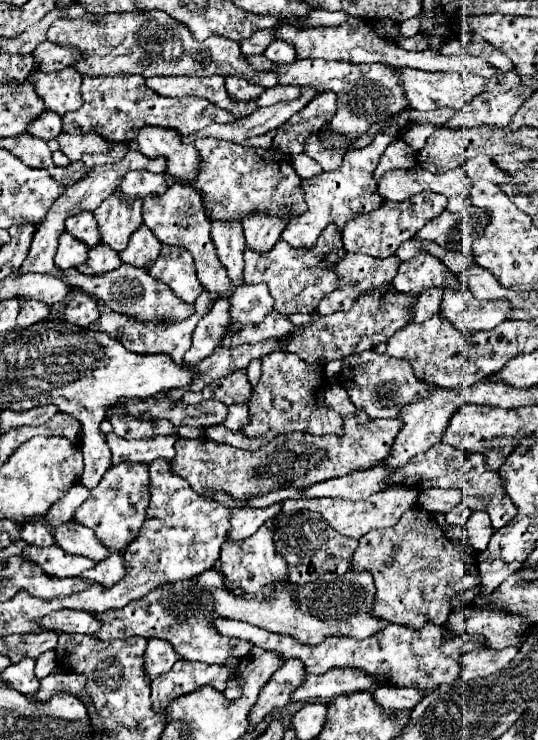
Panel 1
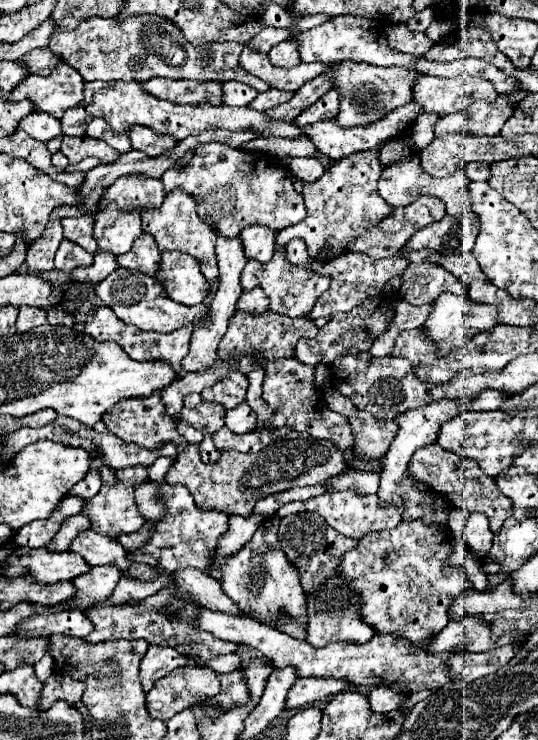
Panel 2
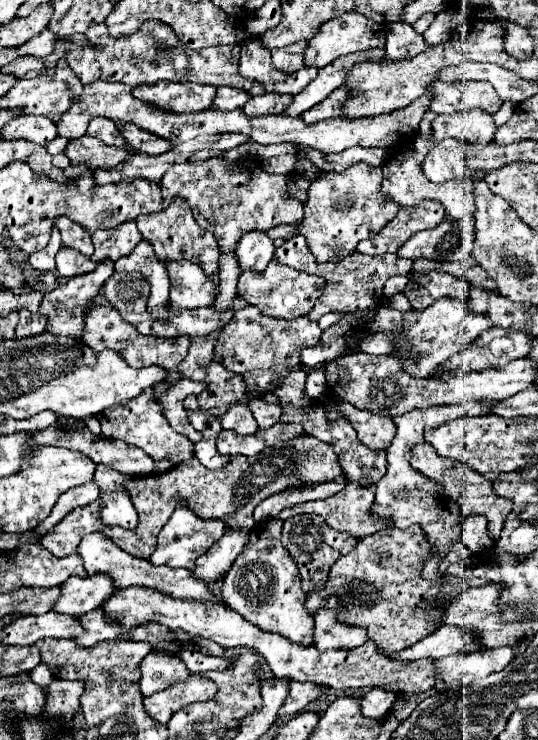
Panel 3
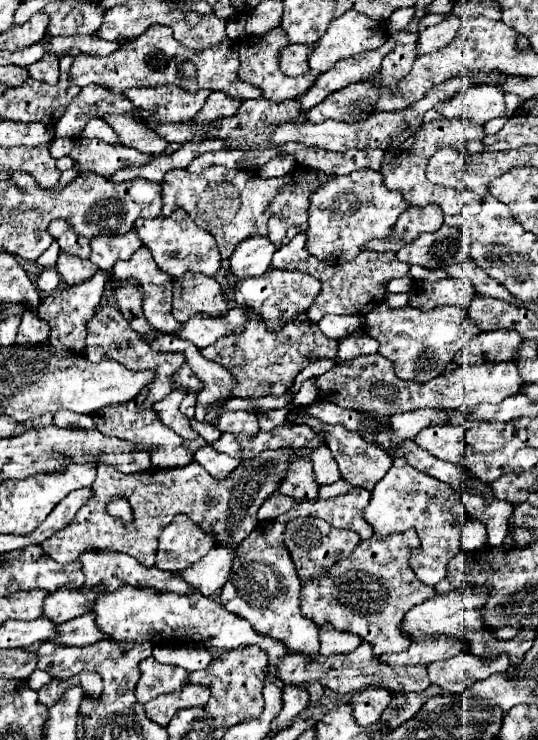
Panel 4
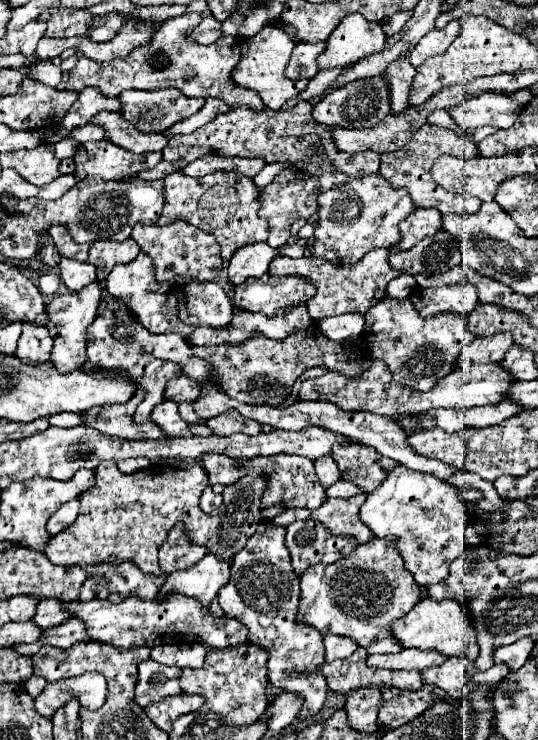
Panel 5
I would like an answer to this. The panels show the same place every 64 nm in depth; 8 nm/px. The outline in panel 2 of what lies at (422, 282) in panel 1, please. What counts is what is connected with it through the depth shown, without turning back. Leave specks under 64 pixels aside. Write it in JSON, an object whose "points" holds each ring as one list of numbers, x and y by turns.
{"points":[[428,262,410,264,408,270,402,274,400,298,412,306,428,304,442,292,468,296,468,286,442,266,434,266]]}

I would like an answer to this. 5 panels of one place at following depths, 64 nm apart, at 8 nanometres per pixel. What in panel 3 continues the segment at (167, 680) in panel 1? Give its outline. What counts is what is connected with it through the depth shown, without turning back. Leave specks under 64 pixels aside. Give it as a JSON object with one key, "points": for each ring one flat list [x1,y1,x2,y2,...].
{"points":[[190,674,190,680,184,684,176,684,172,688,166,688,164,692,158,692,152,698,144,698,144,710,160,724,166,724,174,712,180,708,192,704,192,702,206,702,212,700,216,694,216,686,210,684,210,680,204,680,198,674]]}

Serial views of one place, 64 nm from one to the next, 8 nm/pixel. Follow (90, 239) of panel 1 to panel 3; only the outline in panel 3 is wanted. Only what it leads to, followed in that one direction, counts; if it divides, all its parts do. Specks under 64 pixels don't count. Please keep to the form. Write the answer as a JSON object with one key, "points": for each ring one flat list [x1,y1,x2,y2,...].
{"points":[[66,216,56,218,54,222,62,234,62,246,74,248,74,250,82,252,84,256,92,256,92,240,90,240,88,230,80,228,78,224,72,224,72,220,68,220]]}

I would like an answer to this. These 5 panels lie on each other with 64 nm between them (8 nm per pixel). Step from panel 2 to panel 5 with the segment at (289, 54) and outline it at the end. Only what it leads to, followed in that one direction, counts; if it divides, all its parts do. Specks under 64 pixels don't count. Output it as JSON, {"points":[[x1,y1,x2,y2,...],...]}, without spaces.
{"points":[[300,42,294,46,294,52,290,56,290,62,286,66,286,76,290,80,312,80,320,68,318,68,318,56,324,52,326,42,316,42,316,44,306,44]]}

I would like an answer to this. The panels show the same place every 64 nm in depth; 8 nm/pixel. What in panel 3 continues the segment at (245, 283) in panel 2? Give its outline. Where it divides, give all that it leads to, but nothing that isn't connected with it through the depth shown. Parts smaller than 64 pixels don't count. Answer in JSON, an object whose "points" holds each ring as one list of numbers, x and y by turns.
{"points":[[272,260,268,264,268,268,264,270,264,274,262,272,260,274,242,272,236,292,246,304,258,306,260,312,264,312,264,316,294,320,294,318,306,316,312,310,312,306,318,300,322,290,324,290,324,280,320,280,320,276,312,276,312,274,306,274,306,272,300,272,300,270,292,270,292,268]]}

